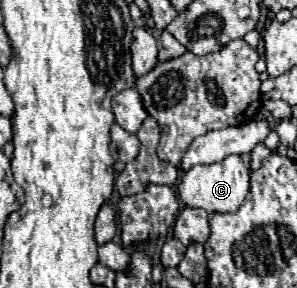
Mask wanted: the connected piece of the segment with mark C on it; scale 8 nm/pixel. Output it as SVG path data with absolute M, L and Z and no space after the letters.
M227 156L215 164L197 164L183 172L177 186L179 200L191 208L203 208L209 214L213 212L235 212L249 192L249 168L241 162L239 156Z

